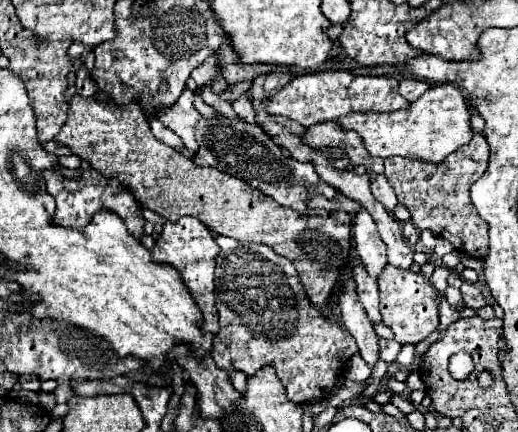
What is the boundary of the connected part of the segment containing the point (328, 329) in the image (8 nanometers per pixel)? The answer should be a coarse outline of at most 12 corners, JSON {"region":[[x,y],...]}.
{"region":[[213,235],[219,369],[325,399],[357,343],[289,259]]}

